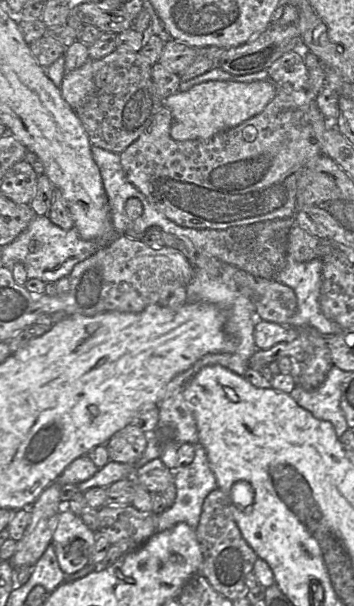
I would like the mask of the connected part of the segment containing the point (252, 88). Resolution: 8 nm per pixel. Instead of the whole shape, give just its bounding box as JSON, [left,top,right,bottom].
[162,79,278,141]

